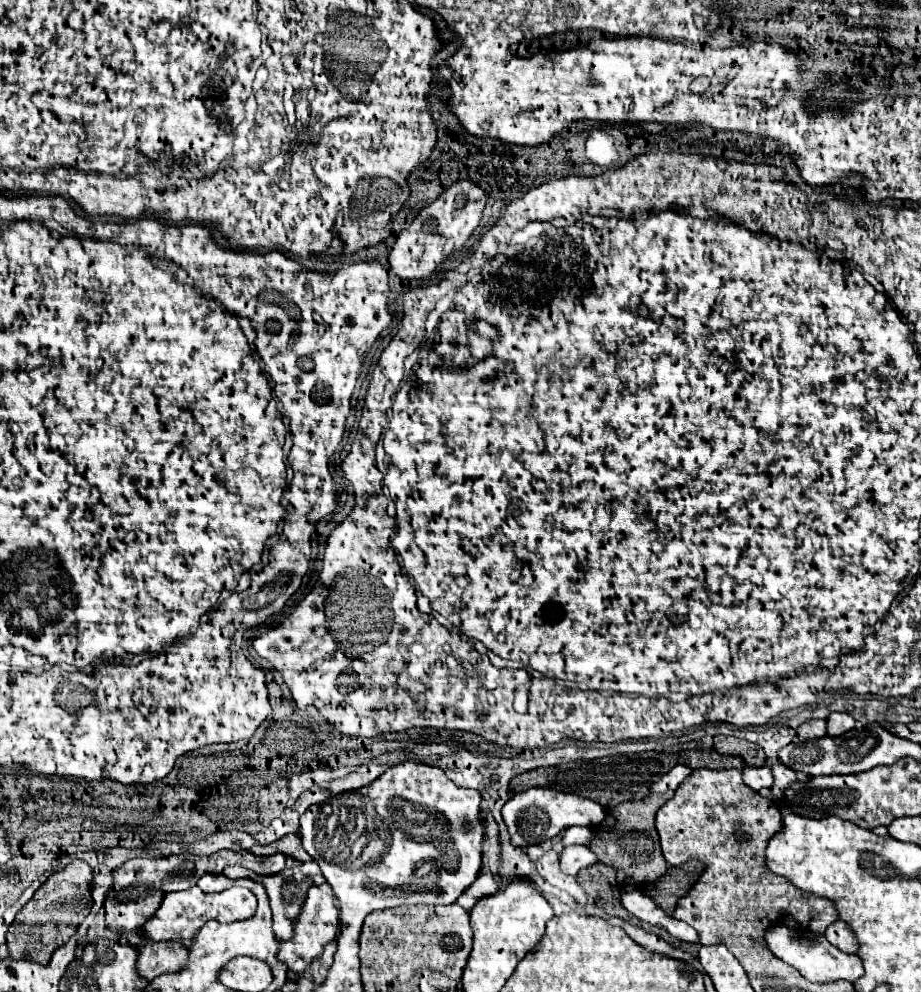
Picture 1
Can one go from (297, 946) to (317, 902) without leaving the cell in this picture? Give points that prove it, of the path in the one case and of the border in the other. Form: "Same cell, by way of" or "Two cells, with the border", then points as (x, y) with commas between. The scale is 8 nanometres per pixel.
Same cell, by way of (304, 947), (302, 936)

